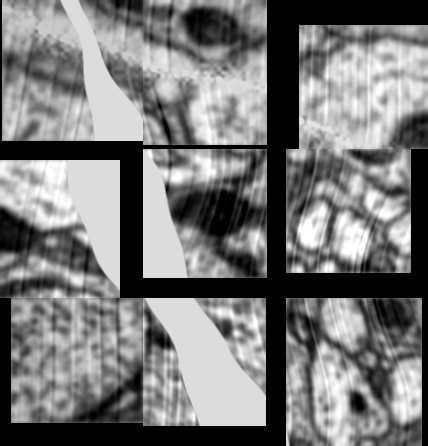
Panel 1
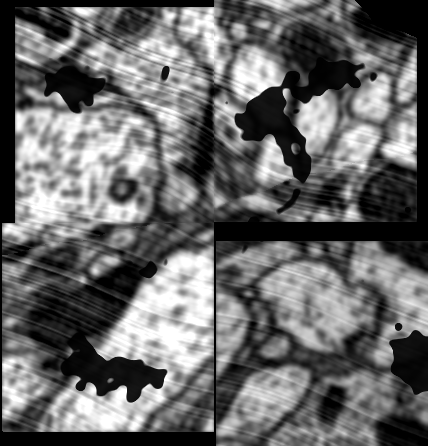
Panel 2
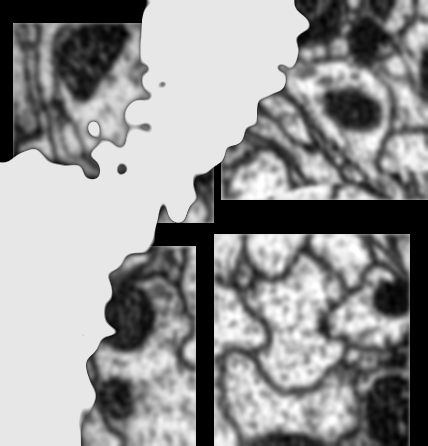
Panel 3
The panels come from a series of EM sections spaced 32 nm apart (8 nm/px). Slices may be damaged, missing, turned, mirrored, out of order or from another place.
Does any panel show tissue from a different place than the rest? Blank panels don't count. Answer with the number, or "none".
3

